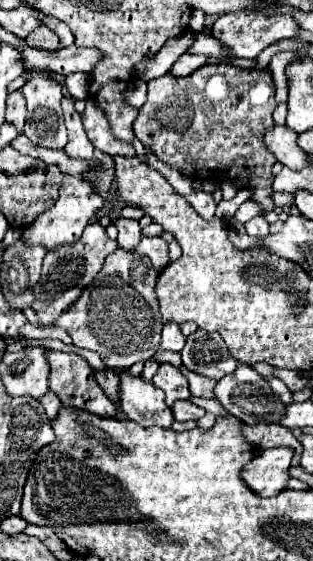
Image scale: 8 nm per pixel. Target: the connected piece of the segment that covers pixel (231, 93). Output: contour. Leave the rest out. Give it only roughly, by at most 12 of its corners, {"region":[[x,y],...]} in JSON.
{"region":[[268,70],[148,80],[134,134],[274,210]]}

